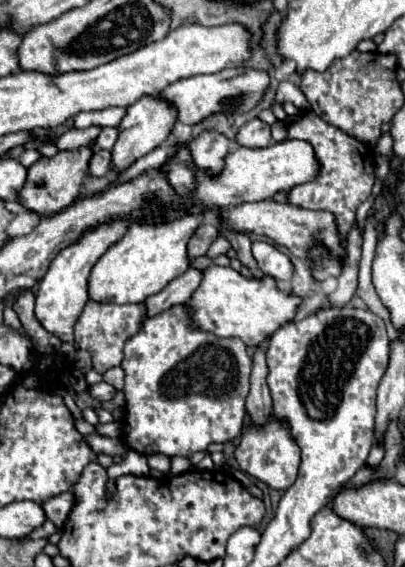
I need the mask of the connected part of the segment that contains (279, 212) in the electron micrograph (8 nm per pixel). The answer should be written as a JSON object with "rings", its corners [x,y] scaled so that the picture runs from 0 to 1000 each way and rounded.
{"rings":[[[647,353],[647,356],[607,356],[583,367],[553,370],[553,392],[563,402],[578,402],[588,409],[632,409],[672,420],[681,430],[706,437],[746,437],[765,441],[775,434],[800,434],[820,455],[844,459],[849,455],[849,434],[840,423],[840,409],[830,399],[830,384],[810,370],[756,370],[731,360],[686,360],[677,353]]]}

